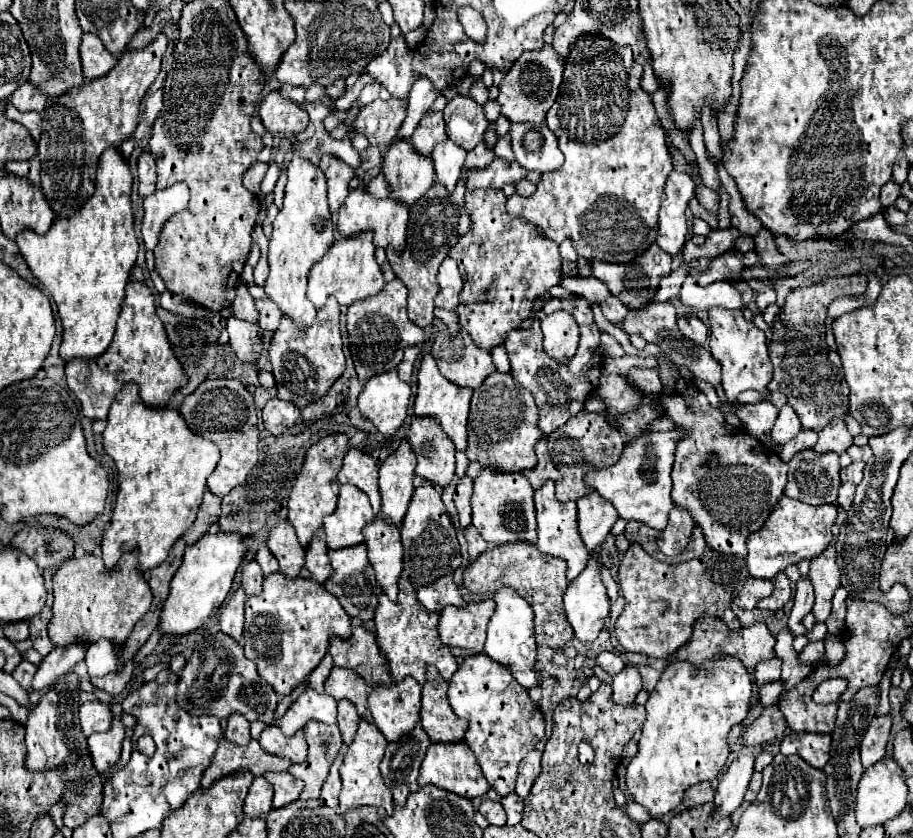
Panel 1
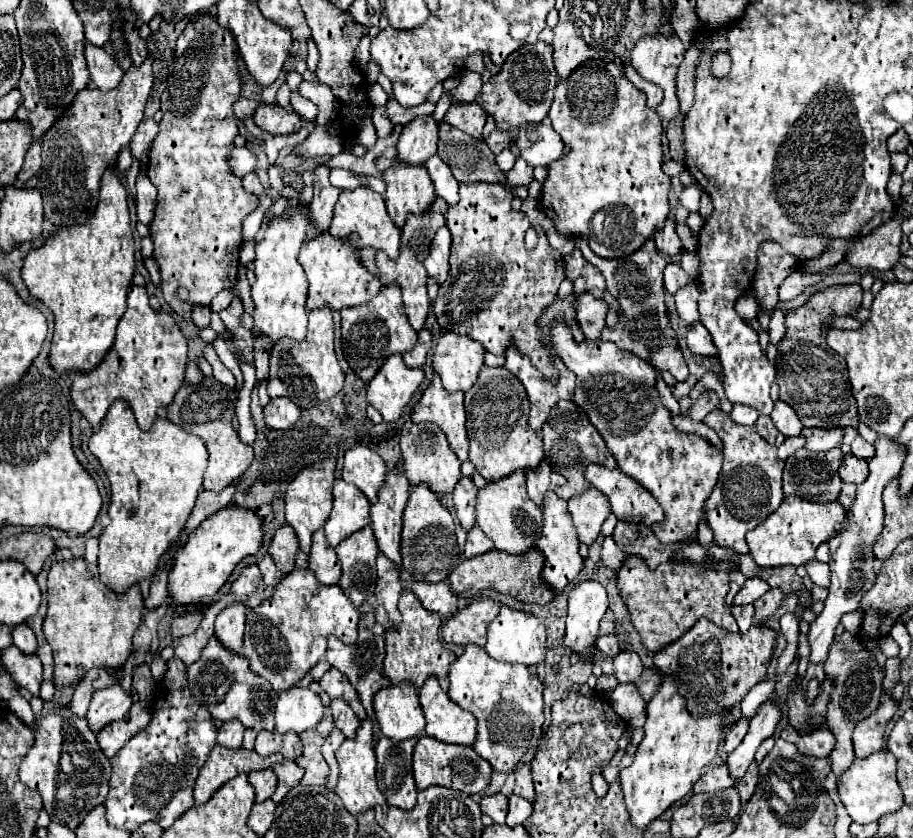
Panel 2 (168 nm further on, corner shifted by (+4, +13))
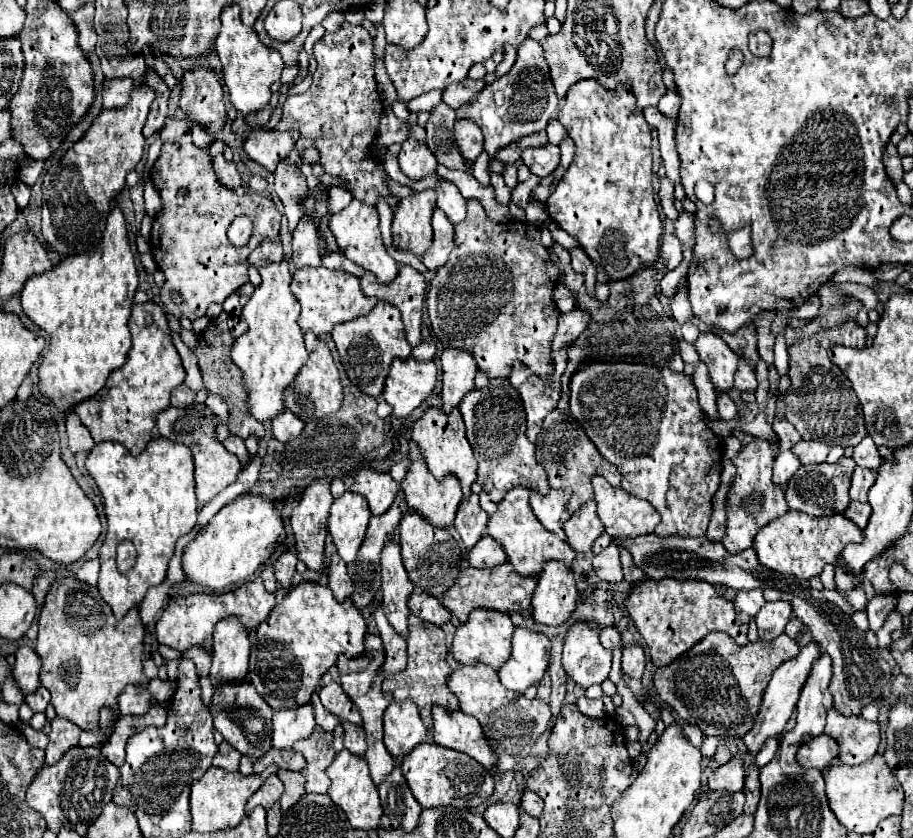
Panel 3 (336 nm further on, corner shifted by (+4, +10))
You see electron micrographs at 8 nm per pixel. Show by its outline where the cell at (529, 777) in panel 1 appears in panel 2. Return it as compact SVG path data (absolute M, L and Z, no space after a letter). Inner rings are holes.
M525 764L515 772L515 794L523 796L525 800L533 802L535 800L535 790L533 790L533 780L531 780L531 766Z

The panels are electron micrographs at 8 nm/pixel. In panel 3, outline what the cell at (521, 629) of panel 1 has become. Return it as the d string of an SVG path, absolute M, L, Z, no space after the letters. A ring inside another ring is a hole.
M515 627L511 639L511 655L499 667L501 683L517 693L523 693L529 685L541 681L549 665L551 641L527 627Z

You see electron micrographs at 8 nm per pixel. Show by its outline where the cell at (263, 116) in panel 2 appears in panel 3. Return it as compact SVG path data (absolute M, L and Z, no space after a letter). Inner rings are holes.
M255 127L251 129L243 147L253 161L261 163L269 171L275 171L275 165L291 153L297 139L299 139L299 133L295 129L277 131L277 129Z

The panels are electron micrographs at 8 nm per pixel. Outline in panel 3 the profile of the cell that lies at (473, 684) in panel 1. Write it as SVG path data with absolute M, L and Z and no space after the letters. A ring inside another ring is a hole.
M485 663L461 665L449 675L449 689L457 695L459 709L465 715L473 715L479 719L485 739L491 751L497 755L495 767L501 773L515 769L529 755L533 743L539 739L541 733L545 733L551 719L547 703L539 699L525 699L521 693L505 689L497 677L497 671Z

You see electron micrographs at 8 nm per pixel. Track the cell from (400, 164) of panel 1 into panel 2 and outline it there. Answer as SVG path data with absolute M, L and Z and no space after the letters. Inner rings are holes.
M395 162L393 168L385 170L385 202L391 220L403 228L411 214L423 214L435 200L433 182L425 168L411 168Z

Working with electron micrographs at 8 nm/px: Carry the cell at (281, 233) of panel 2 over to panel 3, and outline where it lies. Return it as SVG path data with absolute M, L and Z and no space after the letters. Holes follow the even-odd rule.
M287 257L281 261L269 261L267 265L259 267L259 273L263 281L243 307L243 317L249 331L235 339L231 359L245 375L245 387L249 389L249 413L257 421L265 421L283 411L283 389L293 381L299 367L303 367L307 349L303 331L297 325L299 303L289 287L293 275L289 271Z

